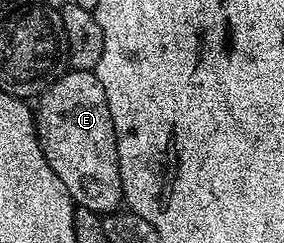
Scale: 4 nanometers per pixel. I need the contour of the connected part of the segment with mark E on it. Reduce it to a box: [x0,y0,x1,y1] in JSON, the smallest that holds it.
[34,70,124,217]

